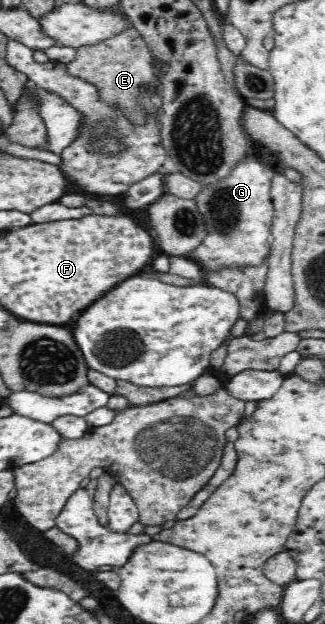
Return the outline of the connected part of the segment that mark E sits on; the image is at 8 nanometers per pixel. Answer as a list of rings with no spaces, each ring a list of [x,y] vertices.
[[[127,19],[127,29],[122,34],[108,37],[96,45],[76,48],[76,59],[66,64],[66,69],[72,76],[94,84],[100,98],[108,104],[116,104],[132,124],[143,124],[145,115],[150,112],[156,114],[158,121],[162,115],[160,94],[151,85],[155,78],[152,59],[147,43]]]

